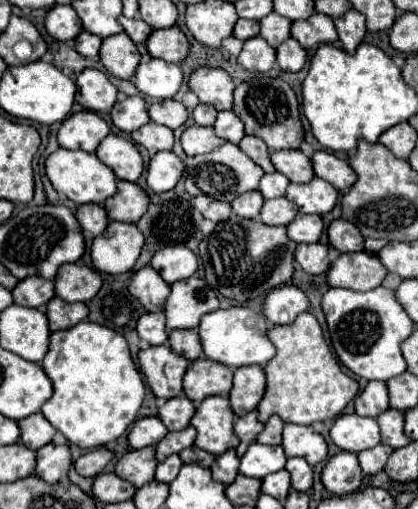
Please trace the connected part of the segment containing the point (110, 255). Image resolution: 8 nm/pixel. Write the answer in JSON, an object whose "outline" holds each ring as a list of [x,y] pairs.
{"outline":[[[110,222],[108,230],[104,230],[104,234],[94,238],[92,242],[92,264],[96,270],[106,272],[106,274],[130,272],[142,252],[142,246],[144,246],[144,234],[134,224]]]}

